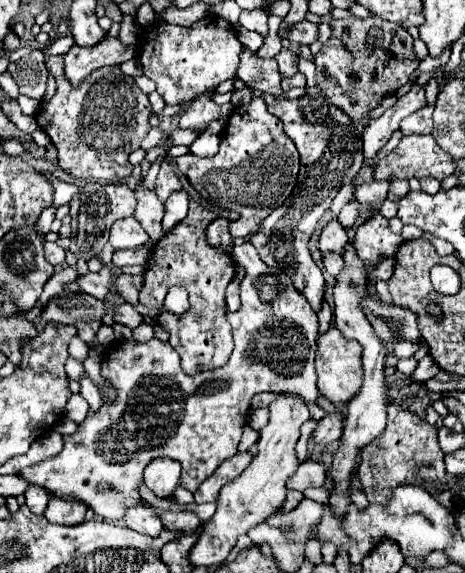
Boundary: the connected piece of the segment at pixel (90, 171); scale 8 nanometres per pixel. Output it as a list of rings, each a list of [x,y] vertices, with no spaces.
[[[47,56],[45,64],[57,82],[57,90],[51,100],[39,106],[35,120],[57,148],[59,168],[75,178],[93,182],[117,182],[127,178],[133,170],[129,154],[139,148],[151,130],[151,104],[147,94],[143,94],[133,76],[123,74],[119,66],[103,66],[91,72],[83,84],[73,86],[63,78],[63,56]]]

